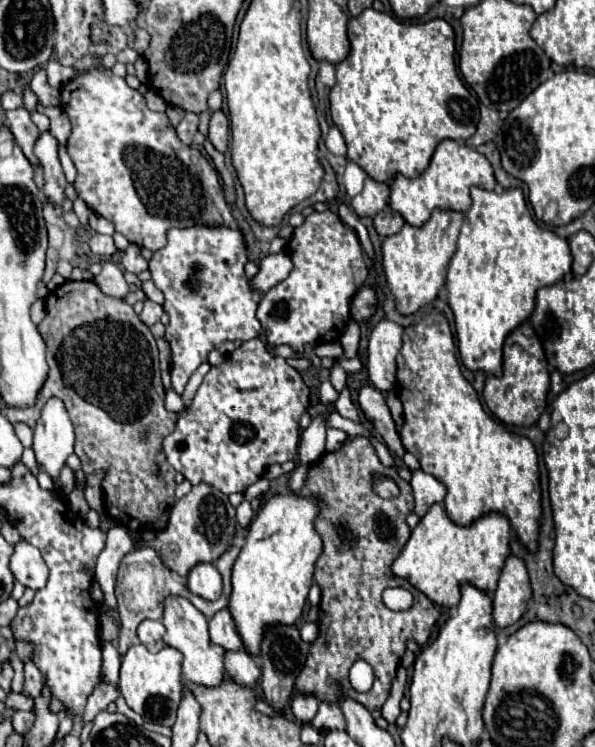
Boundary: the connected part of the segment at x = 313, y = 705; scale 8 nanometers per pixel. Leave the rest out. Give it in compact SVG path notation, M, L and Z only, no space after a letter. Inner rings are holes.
M297 693L291 701L291 711L301 723L311 723L311 719L317 715L317 709L319 709L319 701L313 695Z

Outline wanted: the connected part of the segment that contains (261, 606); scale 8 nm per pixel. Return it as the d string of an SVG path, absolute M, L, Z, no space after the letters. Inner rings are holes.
M291 491L273 495L259 509L247 531L247 543L233 567L229 613L237 623L245 651L251 655L259 653L259 643L267 625L293 625L303 613L303 605L313 583L315 563L323 553L323 541L315 529L319 503L319 497L301 497Z

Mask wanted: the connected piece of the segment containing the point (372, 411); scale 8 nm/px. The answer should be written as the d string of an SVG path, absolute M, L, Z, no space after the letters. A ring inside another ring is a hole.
M365 385L359 391L357 403L359 403L363 415L373 423L375 433L379 433L383 437L385 445L389 447L389 451L395 453L397 457L403 457L405 447L403 447L403 443L401 443L401 439L399 439L399 435L395 431L395 423L391 419L389 407L387 407L381 391L371 387L371 385Z

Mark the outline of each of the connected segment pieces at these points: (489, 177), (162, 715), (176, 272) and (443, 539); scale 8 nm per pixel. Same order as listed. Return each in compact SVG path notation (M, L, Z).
M443 139L435 149L435 155L429 167L417 179L409 179L399 173L393 177L389 207L401 213L407 223L419 227L429 219L433 209L451 209L451 211L465 213L471 207L469 189L473 185L489 189L489 191L495 187L491 163L487 161L485 155L481 155L477 149L469 145L453 141L453 139Z
M145 645L129 647L127 655L121 661L121 695L125 697L127 705L143 717L147 723L157 723L163 727L173 727L175 711L179 707L183 695L183 681L181 681L181 661L183 655L173 647L163 647L159 653L147 651Z
M185 227L185 229L169 229L167 231L167 245L153 253L149 261L151 279L157 285L157 289L165 295L165 313L169 315L169 325L165 331L165 339L171 345L173 353L173 369L171 369L171 381L173 385L187 385L189 377L197 371L201 363L207 363L207 355L221 347L225 341L249 341L255 339L261 331L261 325L255 317L257 303L261 299L261 293L255 293L249 287L249 279L243 271L247 263L245 253L245 237L241 229L231 227Z
M437 503L411 531L405 549L393 563L393 573L407 579L431 601L443 607L453 607L459 603L459 589L463 583L469 583L485 593L493 593L497 589L501 567L509 555L509 541L511 525L503 513L487 513L475 519L475 523L461 527L453 523L447 517L445 507Z

